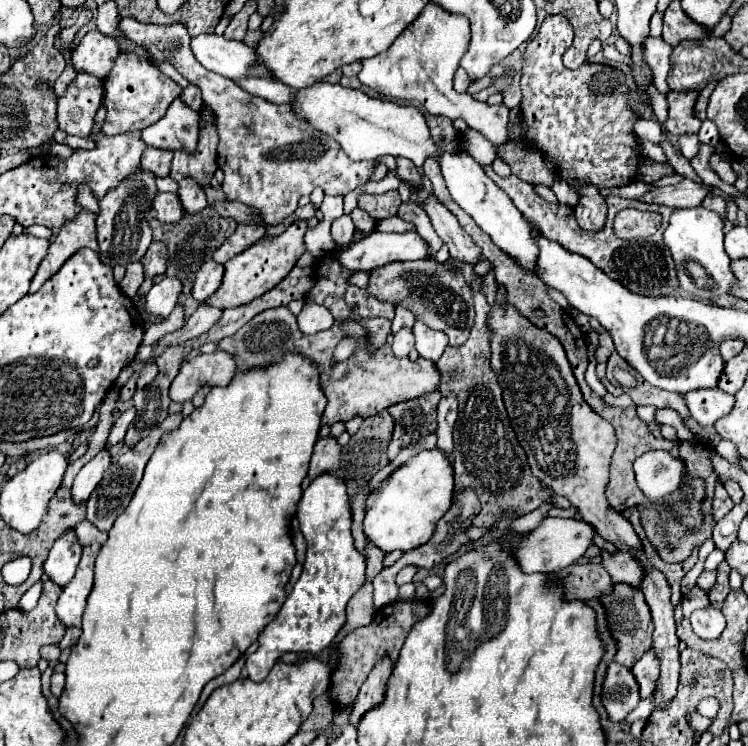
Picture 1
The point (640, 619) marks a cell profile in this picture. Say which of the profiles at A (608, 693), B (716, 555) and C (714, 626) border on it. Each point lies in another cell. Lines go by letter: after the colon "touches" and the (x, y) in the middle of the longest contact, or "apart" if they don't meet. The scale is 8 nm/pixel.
A: touches (621, 664)
B: apart
C: apart

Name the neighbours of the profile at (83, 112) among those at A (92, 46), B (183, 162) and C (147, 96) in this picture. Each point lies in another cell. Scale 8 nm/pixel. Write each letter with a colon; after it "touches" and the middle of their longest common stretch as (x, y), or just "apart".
A: touches (91, 73)
B: apart
C: touches (103, 91)

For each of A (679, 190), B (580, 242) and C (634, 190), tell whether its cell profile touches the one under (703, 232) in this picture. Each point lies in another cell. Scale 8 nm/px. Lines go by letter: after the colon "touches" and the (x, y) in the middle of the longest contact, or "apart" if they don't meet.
A: touches (688, 207)
B: touches (669, 249)
C: apart

